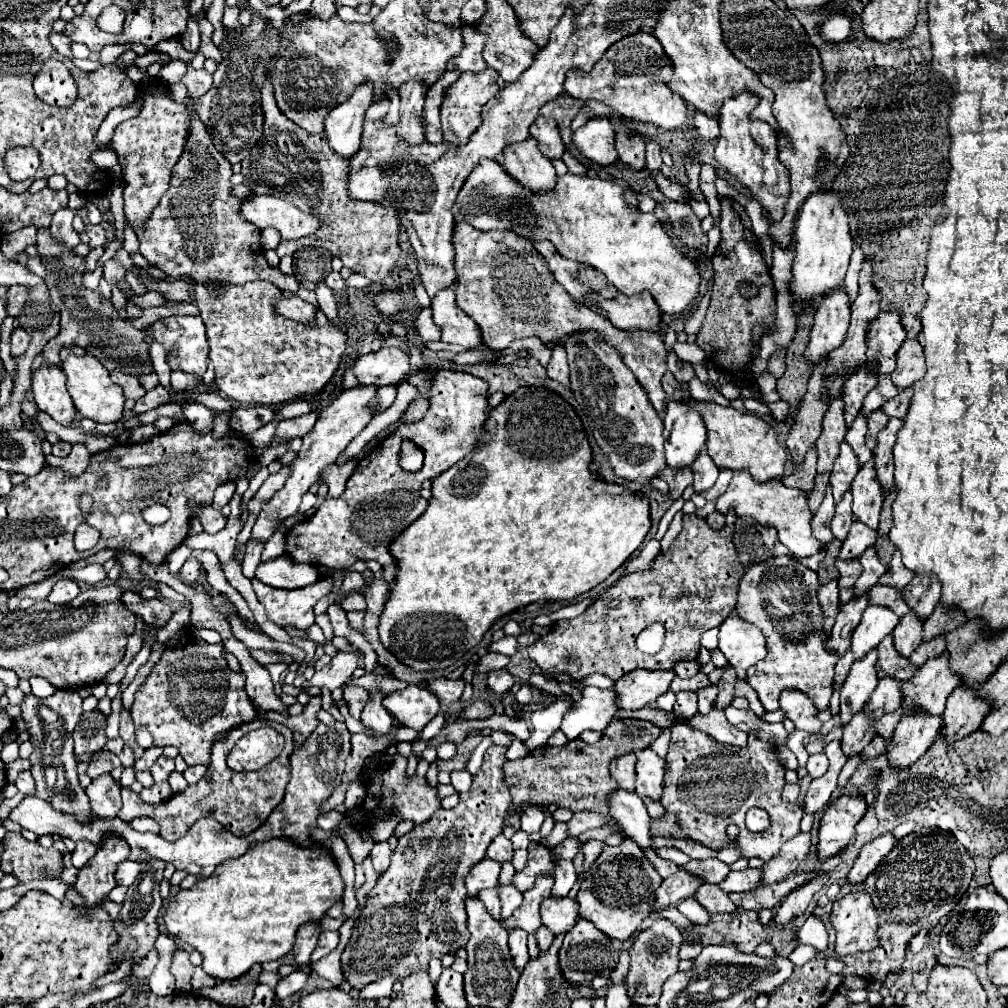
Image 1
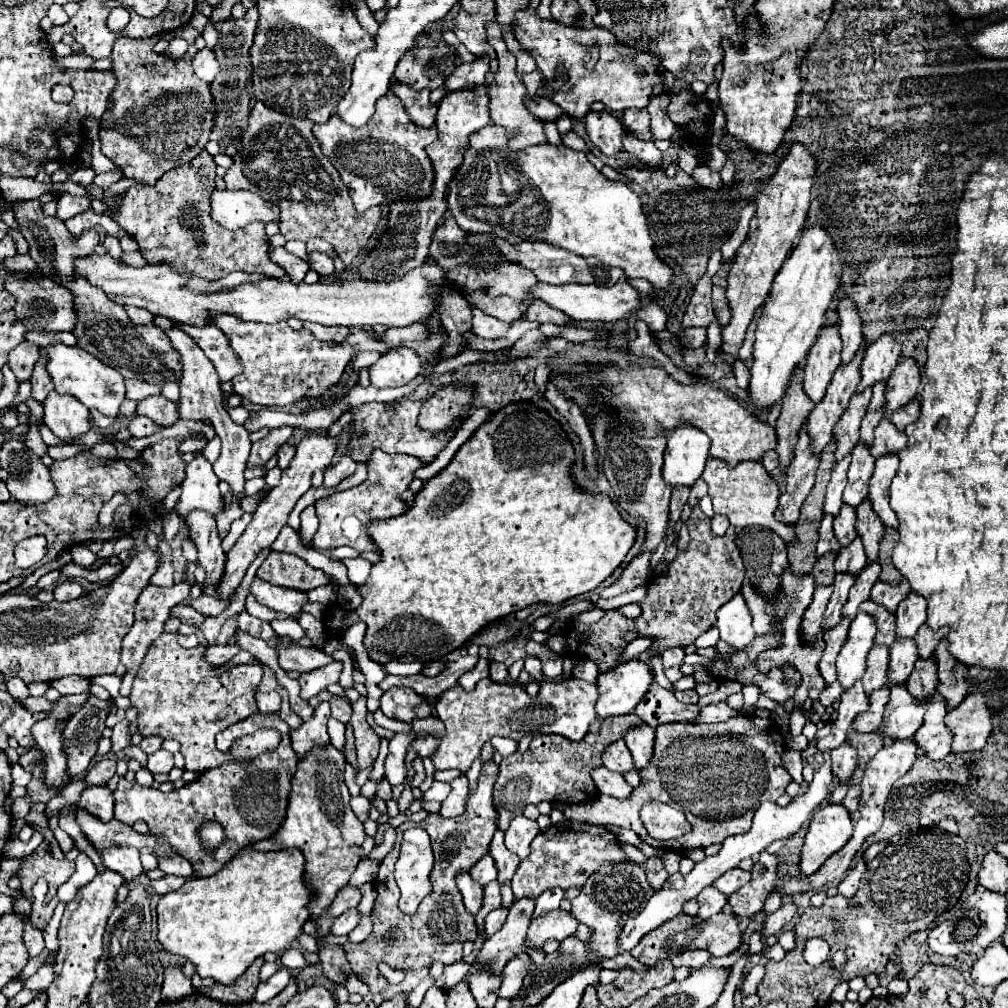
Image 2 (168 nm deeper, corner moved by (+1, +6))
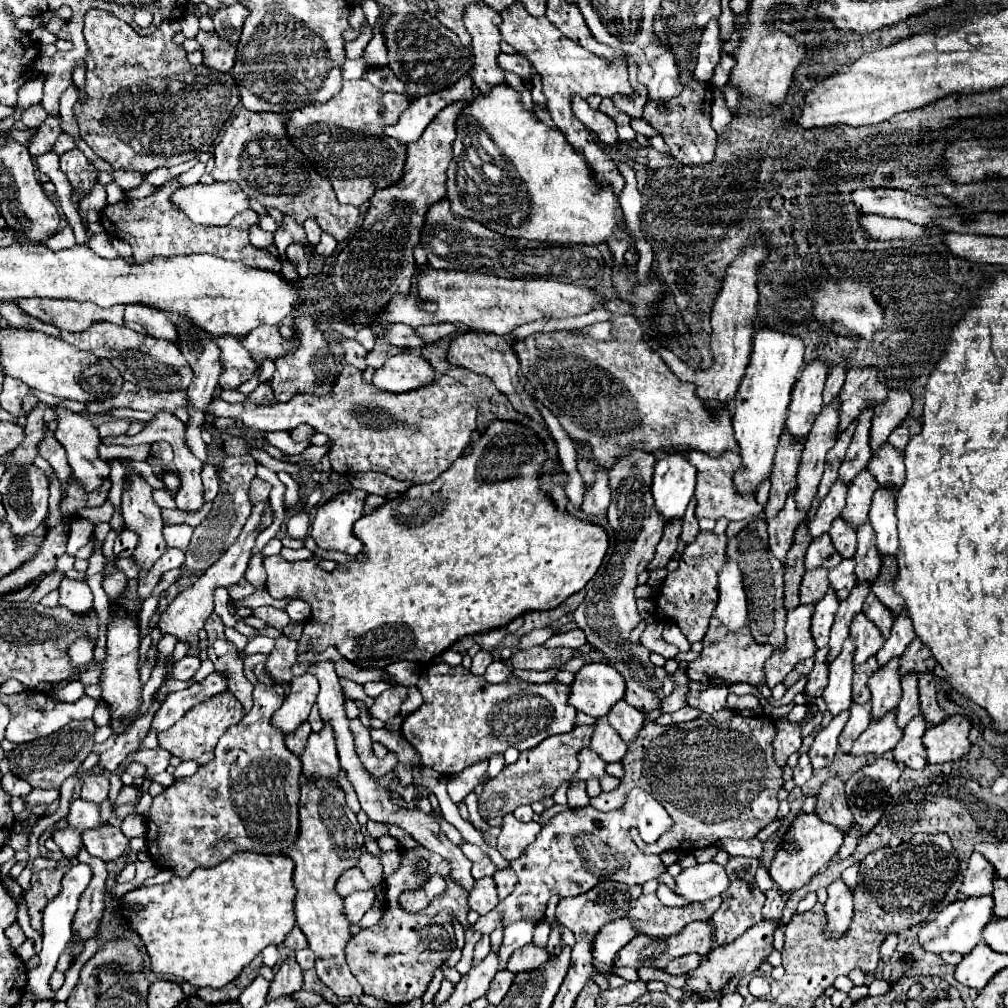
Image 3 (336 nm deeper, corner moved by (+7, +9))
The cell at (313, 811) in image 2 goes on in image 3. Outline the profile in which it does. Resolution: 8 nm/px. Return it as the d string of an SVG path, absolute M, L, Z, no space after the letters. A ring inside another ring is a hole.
M301 775L299 781L299 833L293 843L293 853L301 855L293 857L297 925L309 941L309 949L317 955L315 969L319 979L341 999L349 999L353 995L359 997L363 995L363 989L345 963L345 943L351 939L351 933L349 923L345 923L343 917L343 899L337 895L335 883L341 873L357 867L363 847L363 835L359 831L359 821L355 813L345 805L343 789L333 779L307 779L305 775Z

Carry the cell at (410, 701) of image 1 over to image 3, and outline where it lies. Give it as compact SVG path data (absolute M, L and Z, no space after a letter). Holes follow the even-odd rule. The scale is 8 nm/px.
M393 685L391 689L383 691L383 693L375 699L375 703L373 703L373 707L369 709L369 713L371 713L373 717L381 719L381 721L387 721L387 719L391 719L391 717L395 717L395 715L399 713L399 707L401 707L401 703L403 703L405 699L407 699L407 687L403 687L403 685Z

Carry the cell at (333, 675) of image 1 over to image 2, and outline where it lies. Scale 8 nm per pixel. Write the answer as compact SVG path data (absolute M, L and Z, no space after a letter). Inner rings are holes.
M331 662L323 668L301 674L301 678L299 678L301 692L299 692L299 696L307 702L309 698L313 698L321 690L325 690L329 684L335 684L339 680L339 674L341 674L341 662Z

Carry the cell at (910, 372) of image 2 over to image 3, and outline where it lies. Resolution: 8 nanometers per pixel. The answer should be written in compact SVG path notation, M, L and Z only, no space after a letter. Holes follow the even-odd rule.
M893 389L889 391L889 397L875 407L873 425L871 425L871 449L873 451L877 451L881 443L887 441L893 427L897 427L897 423L901 423L901 419L907 417L911 403L913 399L909 391Z

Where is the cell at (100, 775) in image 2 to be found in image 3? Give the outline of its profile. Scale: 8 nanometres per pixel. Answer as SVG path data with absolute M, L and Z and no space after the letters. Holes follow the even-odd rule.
M93 771L93 773L85 773L83 777L83 787L81 787L81 797L101 803L109 793L109 779L105 773Z

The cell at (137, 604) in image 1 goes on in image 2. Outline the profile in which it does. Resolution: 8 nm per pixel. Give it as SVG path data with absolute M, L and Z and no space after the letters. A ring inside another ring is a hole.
M173 606L173 610L171 610L175 616L179 616L181 618L181 622L185 622L185 624L193 624L193 626L199 626L199 624L203 624L205 620L207 620L207 616L205 614L199 614L195 608L191 608L191 606Z

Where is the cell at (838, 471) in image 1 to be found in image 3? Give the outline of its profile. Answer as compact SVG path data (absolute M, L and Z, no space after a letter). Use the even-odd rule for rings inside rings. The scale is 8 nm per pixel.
M837 479L831 485L829 493L821 499L821 505L819 505L815 517L809 521L811 537L819 537L829 531L833 519L841 513L841 507L845 507L845 491L847 491L847 485L841 479Z

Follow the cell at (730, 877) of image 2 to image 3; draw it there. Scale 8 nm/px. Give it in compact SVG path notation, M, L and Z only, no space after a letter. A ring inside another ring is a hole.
M709 861L709 863L685 869L681 875L675 877L675 883L677 883L675 893L695 903L695 901L705 901L725 893L725 889L729 887L729 877L723 865Z

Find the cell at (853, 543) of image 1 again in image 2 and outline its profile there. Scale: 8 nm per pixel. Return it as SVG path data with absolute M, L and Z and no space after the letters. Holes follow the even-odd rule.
M855 538L855 542L851 542L847 548L839 550L839 554L835 558L835 572L845 572L845 574L857 576L859 570L863 570L863 566L867 566L863 542L861 542L861 538Z

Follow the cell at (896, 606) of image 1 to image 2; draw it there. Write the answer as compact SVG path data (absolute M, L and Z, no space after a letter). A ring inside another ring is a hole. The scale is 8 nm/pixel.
M867 600L859 606L861 612L871 614L875 618L877 624L877 636L875 636L875 644L883 644L883 646L891 646L895 640L895 614L891 614L885 606L875 604L873 600Z

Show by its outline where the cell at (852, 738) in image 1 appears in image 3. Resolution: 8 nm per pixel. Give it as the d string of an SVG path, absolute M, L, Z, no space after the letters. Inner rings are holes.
M829 777L821 785L821 791L817 793L815 813L819 813L821 819L831 825L837 825L843 831L853 825L853 815L845 799L845 783L839 777Z

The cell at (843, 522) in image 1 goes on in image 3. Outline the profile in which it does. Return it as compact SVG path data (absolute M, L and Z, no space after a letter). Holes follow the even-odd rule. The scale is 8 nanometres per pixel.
M837 517L829 529L829 537L833 541L833 547L839 551L841 557L853 557L855 555L855 529L841 517Z

